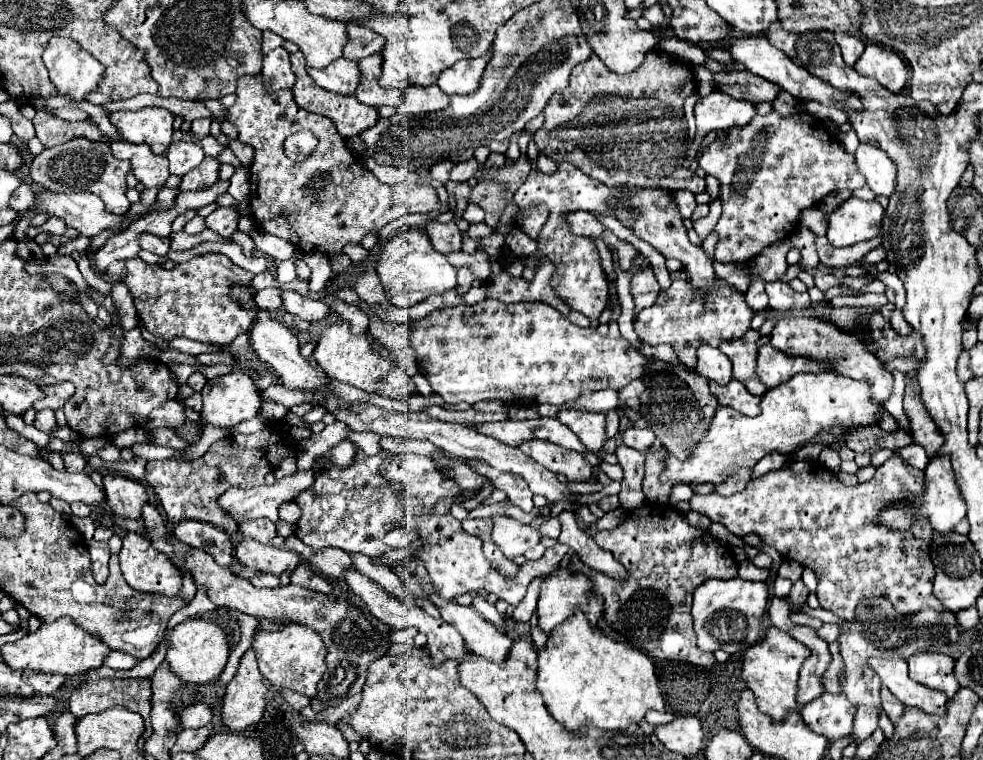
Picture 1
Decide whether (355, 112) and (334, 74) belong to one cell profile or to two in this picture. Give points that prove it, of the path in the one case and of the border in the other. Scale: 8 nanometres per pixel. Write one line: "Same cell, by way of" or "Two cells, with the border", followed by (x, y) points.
Two cells, with the border (307, 67), (307, 73), (319, 87), (336, 94), (355, 96)

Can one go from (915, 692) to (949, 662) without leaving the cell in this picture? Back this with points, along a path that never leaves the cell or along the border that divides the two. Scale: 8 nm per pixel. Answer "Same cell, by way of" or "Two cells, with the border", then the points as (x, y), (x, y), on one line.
Two cells, with the border (907, 660), (909, 677), (912, 677), (917, 683), (926, 685), (928, 688), (944, 691), (947, 697), (950, 698)

